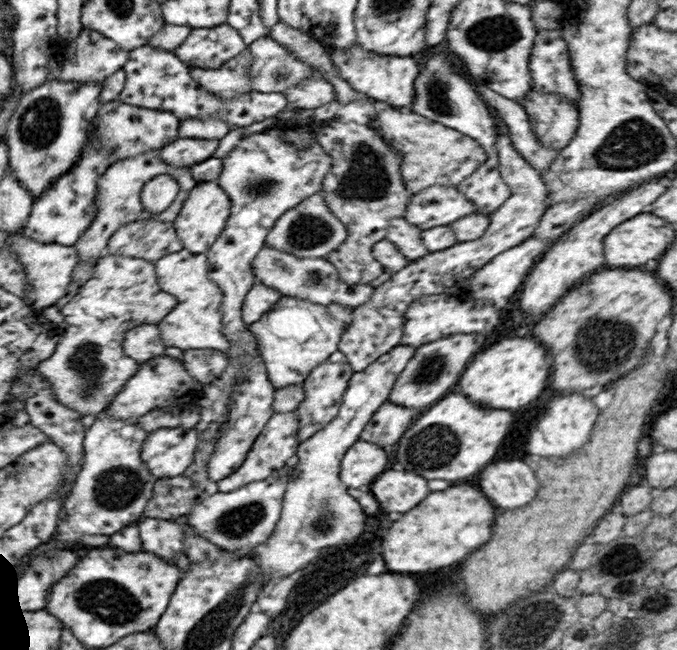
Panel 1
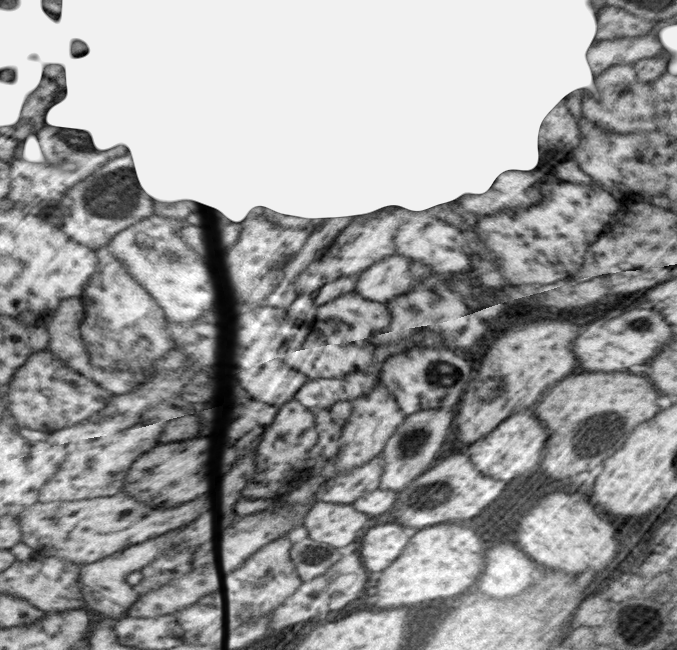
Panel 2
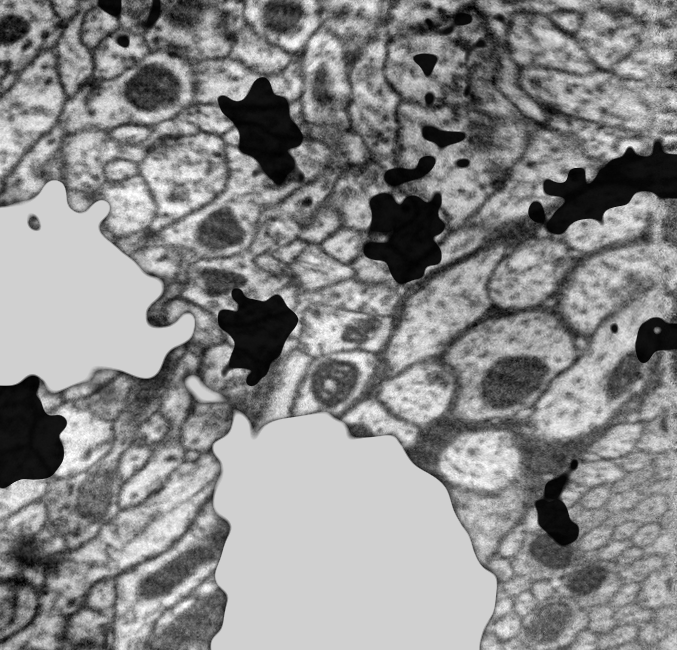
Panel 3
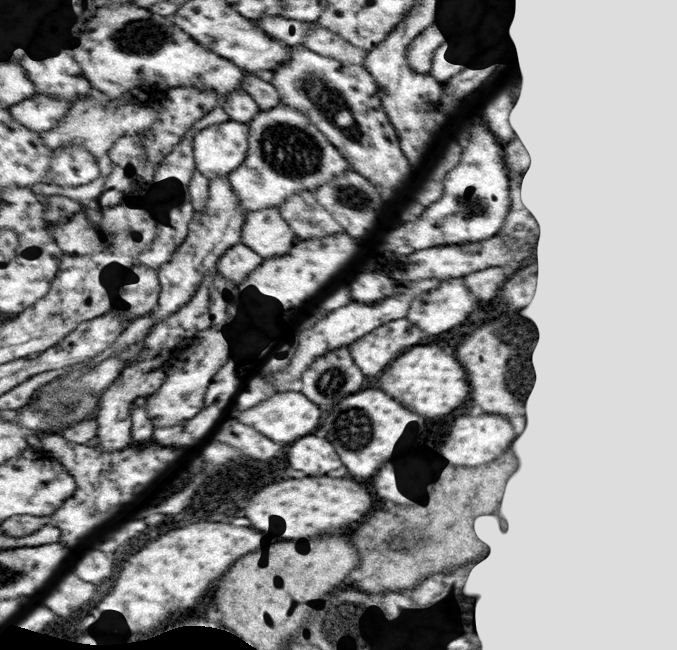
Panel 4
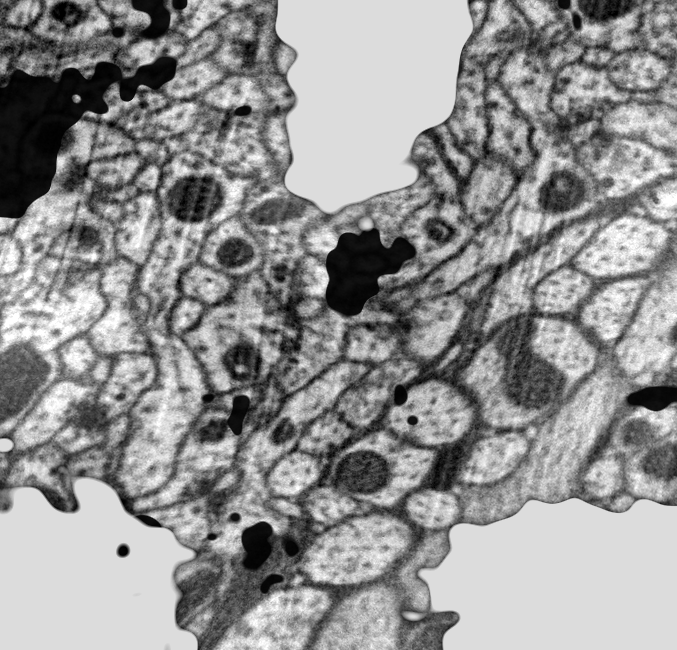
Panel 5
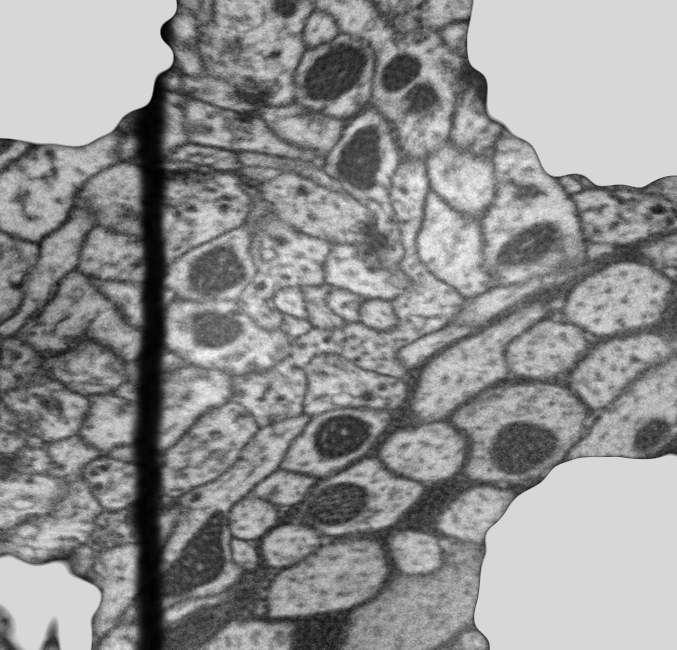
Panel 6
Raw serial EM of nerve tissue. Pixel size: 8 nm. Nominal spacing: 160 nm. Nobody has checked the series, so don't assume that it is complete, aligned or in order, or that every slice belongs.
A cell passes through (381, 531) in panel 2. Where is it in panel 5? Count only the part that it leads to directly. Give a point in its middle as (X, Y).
(326, 504)

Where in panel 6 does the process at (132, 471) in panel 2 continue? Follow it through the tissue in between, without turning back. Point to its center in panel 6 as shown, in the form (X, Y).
(117, 482)

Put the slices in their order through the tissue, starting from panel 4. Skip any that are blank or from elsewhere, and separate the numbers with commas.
4, 5, 1, 6, 3, 2

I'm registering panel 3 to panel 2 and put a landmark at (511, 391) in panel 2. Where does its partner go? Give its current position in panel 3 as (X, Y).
(430, 341)

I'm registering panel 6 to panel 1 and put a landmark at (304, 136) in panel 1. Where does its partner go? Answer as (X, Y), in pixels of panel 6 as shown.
(215, 184)

